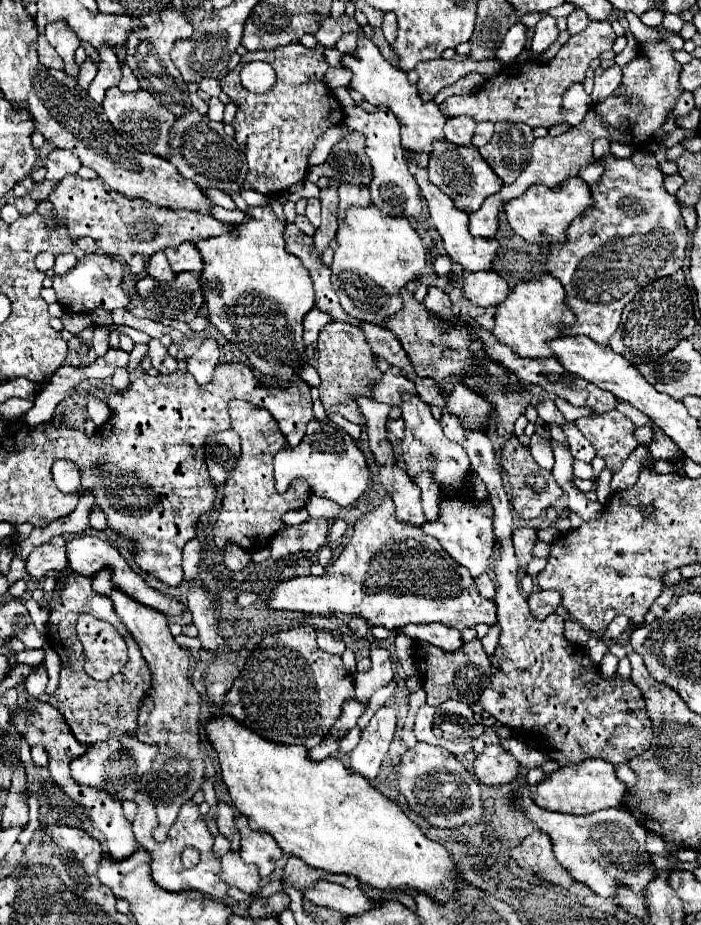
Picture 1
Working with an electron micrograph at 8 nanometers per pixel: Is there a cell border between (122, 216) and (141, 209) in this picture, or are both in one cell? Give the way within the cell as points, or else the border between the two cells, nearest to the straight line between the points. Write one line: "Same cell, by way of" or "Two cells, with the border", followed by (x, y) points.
Same cell, by way of (125, 217)

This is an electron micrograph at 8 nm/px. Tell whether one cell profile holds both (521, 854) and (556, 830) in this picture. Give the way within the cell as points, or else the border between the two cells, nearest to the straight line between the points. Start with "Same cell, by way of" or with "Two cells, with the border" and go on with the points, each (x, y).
Two cells, with the border (536, 829), (542, 830), (549, 836), (557, 862), (567, 870), (568, 875), (574, 881), (578, 882)

